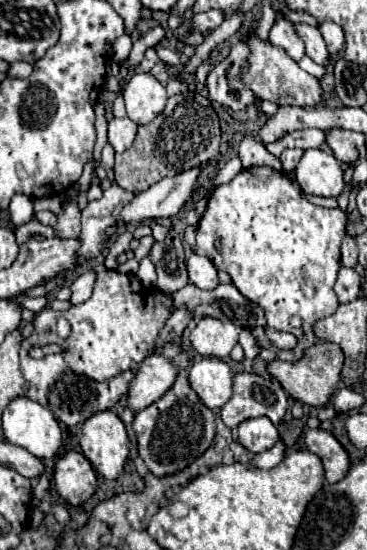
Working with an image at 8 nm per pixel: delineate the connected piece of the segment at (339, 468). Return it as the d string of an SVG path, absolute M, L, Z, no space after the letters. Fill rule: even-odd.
M309 429L305 435L305 443L307 443L309 451L313 451L315 455L319 455L323 459L327 483L337 483L347 475L349 465L351 465L349 455L343 449L343 445L329 431Z

